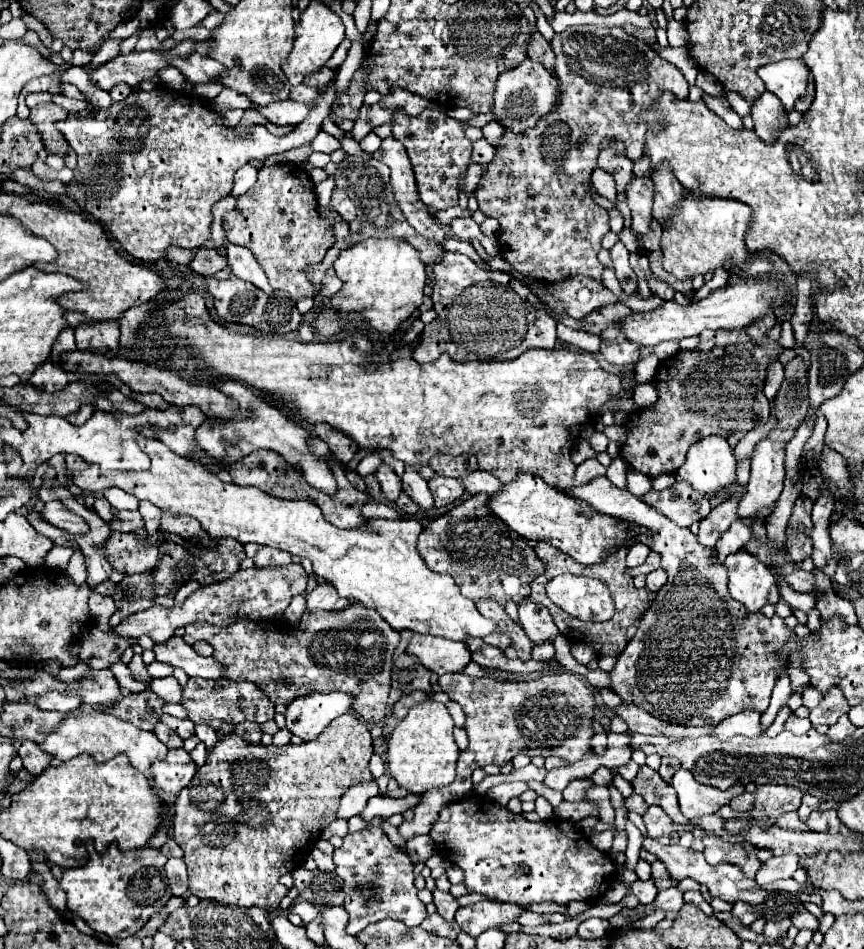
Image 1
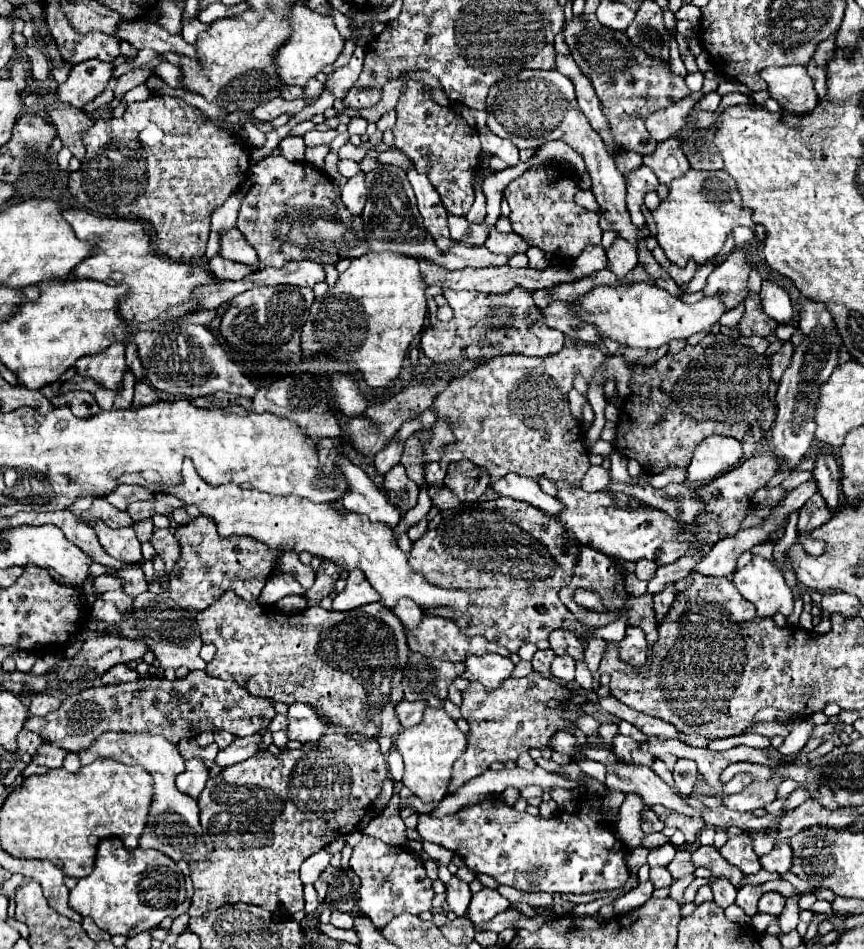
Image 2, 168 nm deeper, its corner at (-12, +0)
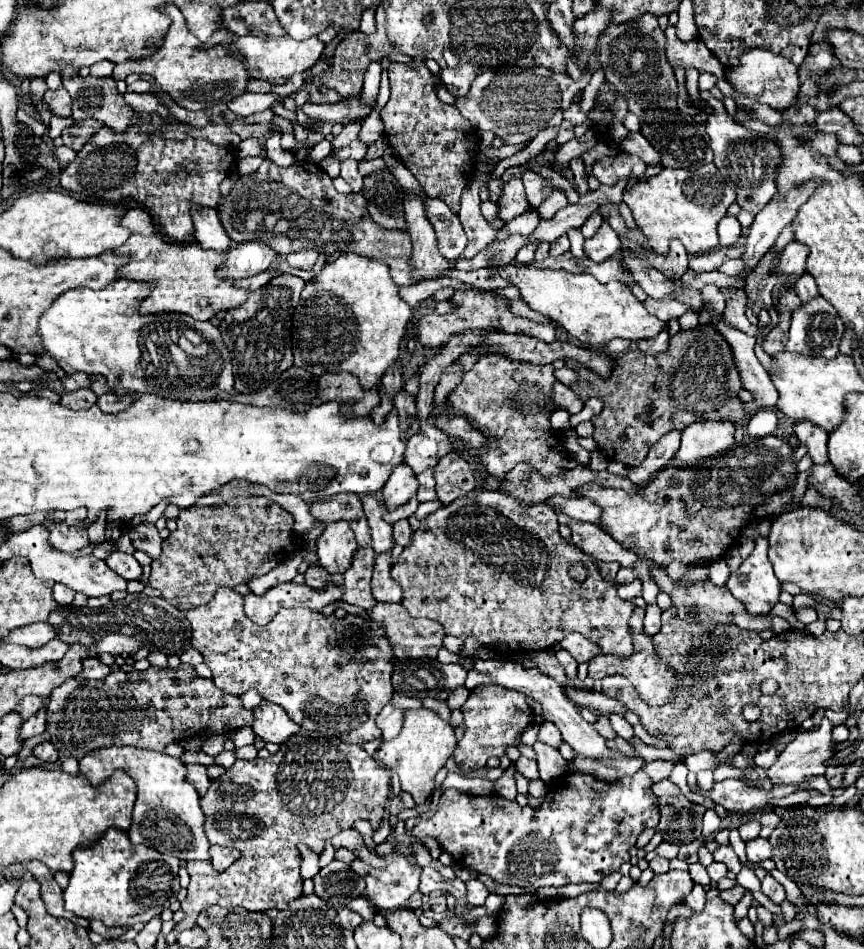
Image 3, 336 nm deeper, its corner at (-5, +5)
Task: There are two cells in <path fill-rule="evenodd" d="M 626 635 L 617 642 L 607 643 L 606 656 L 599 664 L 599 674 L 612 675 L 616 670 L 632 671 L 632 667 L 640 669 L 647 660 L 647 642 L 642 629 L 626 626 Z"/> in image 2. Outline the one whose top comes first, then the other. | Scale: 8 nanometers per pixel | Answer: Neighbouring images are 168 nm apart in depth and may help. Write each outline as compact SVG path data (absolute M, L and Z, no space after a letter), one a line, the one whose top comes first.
M626 626L626 635L616 643L620 658L627 664L640 669L647 660L647 642L642 629L635 626Z
M613 642L607 643L605 649L606 656L602 658L599 664L599 674L612 675L616 670L632 671L631 664L627 664L620 658L619 648Z

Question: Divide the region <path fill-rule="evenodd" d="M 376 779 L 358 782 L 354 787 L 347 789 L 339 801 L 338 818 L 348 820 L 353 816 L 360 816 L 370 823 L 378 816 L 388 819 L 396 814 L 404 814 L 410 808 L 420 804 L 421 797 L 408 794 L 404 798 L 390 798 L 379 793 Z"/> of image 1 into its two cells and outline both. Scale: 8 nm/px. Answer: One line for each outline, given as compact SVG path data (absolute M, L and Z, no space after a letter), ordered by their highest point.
M371 779L370 781L358 782L354 787L347 789L339 801L338 818L348 820L363 812L368 800L380 795L376 783L376 779Z
M380 794L368 800L366 807L363 808L363 812L359 816L368 823L378 816L381 816L382 819L388 819L396 814L404 814L410 808L414 809L420 804L420 801L421 797L414 794L408 794L404 798L397 799Z

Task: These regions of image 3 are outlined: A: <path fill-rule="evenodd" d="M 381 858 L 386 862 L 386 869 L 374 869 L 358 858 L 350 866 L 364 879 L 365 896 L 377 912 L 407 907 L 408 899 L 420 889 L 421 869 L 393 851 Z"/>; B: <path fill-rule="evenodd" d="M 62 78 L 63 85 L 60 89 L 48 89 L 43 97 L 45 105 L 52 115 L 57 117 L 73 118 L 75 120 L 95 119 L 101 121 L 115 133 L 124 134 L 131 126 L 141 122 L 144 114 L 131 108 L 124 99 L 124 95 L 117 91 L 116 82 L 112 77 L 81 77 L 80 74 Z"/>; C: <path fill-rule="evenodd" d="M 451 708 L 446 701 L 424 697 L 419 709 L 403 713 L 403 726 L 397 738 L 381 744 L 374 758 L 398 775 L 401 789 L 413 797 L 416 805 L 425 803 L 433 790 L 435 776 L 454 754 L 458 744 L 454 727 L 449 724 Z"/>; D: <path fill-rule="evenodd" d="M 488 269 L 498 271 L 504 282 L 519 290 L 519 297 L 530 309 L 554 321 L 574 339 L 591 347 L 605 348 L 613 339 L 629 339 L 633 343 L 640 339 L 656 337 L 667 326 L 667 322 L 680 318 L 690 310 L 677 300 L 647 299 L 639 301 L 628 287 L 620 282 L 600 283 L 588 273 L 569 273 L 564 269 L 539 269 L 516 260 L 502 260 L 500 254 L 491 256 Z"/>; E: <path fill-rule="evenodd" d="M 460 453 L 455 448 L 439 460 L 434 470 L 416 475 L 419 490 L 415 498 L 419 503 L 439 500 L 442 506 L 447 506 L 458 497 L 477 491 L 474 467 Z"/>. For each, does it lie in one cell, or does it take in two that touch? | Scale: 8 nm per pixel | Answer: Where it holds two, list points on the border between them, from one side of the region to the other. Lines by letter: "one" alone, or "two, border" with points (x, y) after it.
A: one
B: two, border (62, 85), (70, 98), (70, 113), (72, 117)
C: two, border (422, 706), (436, 712), (448, 722)
D: two, border (642, 301), (642, 304), (650, 314), (666, 322)
E: two, border (434, 470), (435, 492), (438, 499)

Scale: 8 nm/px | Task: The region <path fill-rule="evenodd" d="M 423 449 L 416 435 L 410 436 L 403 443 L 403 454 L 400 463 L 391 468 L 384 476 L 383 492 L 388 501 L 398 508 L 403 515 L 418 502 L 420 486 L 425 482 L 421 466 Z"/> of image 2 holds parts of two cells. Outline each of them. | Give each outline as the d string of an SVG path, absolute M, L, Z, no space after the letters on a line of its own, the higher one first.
M416 435L410 436L405 443L403 443L403 454L400 459L402 466L405 466L408 477L416 482L418 486L422 486L425 482L425 476L421 466L421 455L423 449L419 445L419 439Z
M402 463L396 464L384 476L383 492L386 493L388 501L398 508L403 515L418 502L420 488L416 482L408 477L405 466Z

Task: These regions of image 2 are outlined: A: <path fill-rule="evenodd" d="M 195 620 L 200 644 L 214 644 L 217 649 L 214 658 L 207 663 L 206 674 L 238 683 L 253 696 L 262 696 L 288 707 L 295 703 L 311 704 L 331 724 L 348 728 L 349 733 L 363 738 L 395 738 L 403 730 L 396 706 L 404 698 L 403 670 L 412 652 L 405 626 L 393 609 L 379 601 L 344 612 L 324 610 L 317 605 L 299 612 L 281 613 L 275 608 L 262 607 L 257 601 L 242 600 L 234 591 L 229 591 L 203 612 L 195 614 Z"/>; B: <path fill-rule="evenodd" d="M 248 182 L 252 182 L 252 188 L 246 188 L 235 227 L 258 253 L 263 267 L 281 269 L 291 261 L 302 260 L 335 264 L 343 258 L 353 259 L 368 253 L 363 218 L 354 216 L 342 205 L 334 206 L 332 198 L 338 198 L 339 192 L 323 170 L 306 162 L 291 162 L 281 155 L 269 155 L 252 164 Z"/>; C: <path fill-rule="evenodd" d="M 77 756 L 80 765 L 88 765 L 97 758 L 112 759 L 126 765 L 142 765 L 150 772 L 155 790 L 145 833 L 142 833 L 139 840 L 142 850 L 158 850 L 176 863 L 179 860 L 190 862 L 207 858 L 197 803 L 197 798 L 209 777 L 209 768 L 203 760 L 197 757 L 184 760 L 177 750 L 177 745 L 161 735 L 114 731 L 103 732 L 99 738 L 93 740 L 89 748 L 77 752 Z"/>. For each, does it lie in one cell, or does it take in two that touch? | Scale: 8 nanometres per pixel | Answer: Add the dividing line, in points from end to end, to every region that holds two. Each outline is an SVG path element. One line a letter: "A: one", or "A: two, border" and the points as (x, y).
A: one
B: one
C: two, border (185, 760), (184, 768), (175, 777), (174, 784), (179, 791), (196, 799)

